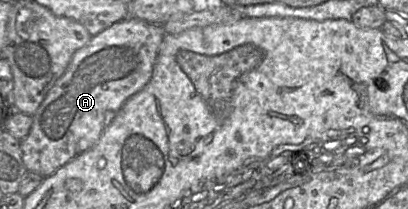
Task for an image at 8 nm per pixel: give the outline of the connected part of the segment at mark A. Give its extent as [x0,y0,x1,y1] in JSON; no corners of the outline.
[19,17,165,178]

